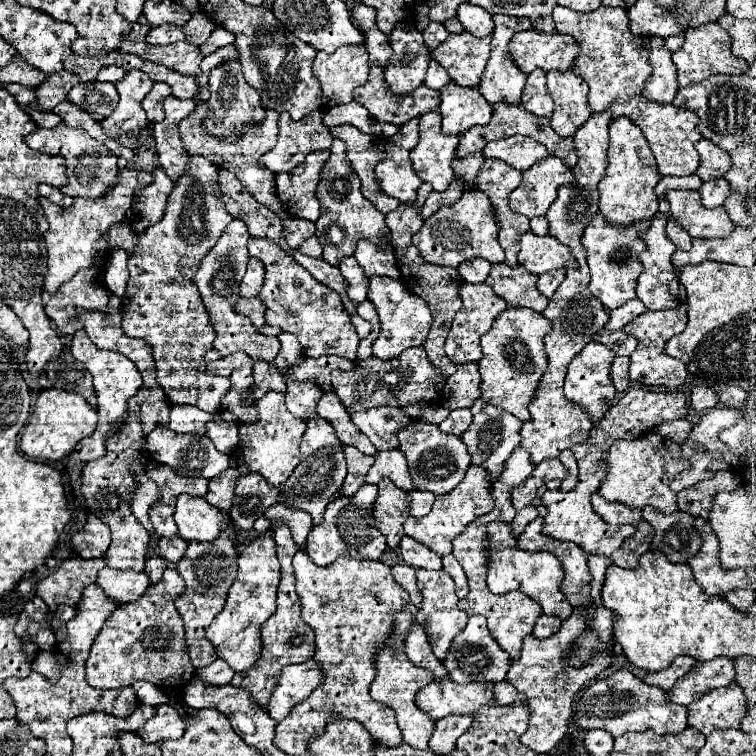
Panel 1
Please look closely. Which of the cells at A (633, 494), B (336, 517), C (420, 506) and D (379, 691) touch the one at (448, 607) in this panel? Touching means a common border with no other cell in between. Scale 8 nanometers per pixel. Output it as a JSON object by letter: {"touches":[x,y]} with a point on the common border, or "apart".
{"A":"apart","B":"apart","C":"apart","D":{"touches":[420,593]}}

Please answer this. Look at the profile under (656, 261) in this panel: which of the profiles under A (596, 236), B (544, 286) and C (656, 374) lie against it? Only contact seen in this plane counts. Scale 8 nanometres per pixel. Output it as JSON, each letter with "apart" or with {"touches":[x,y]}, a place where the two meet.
{"A":{"touches":[639,256]},"B":"apart","C":{"touches":[667,309]}}

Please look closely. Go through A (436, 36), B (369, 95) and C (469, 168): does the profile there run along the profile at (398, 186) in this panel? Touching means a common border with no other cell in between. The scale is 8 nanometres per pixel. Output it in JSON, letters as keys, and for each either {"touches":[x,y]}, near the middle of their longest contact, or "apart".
{"A":"apart","B":{"touches":[408,120]},"C":"apart"}

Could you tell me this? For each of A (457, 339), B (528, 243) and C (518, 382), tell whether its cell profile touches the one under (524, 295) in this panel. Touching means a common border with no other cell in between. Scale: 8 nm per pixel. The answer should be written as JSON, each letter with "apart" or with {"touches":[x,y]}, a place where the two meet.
{"A":{"touches":[497,293]},"B":{"touches":[528,270]},"C":{"touches":[526,307]}}

